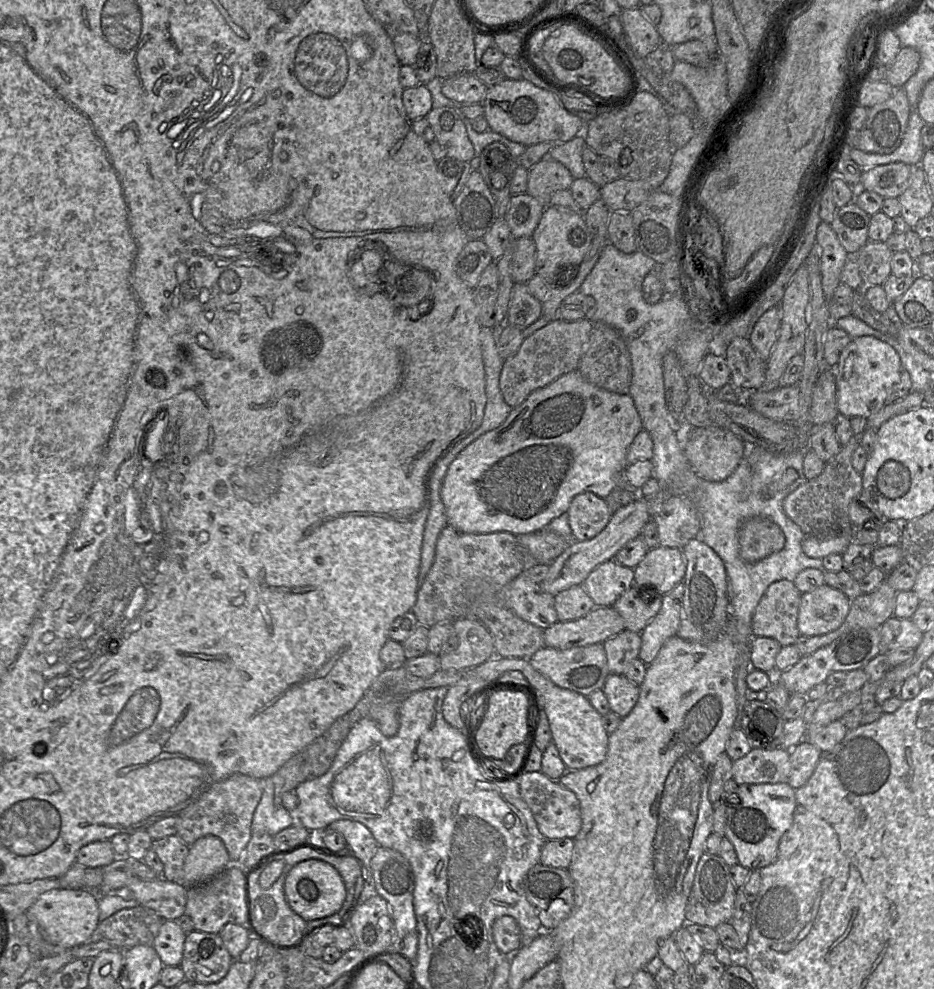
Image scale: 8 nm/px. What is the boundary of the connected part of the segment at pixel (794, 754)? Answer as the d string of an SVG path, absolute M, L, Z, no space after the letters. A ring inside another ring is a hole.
M806 739L792 749L786 750L789 751L791 763L787 783L793 789L797 789L803 786L814 772L821 756L821 750Z

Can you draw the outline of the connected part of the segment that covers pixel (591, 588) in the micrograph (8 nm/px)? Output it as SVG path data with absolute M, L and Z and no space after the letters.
M615 560L597 566L582 586L595 606L613 606L615 601L634 585L634 569Z

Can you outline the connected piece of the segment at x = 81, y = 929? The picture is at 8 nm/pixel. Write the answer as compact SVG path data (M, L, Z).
M58 888L47 891L29 907L26 914L35 922L44 939L53 945L73 948L89 941L99 924L99 904L97 891Z

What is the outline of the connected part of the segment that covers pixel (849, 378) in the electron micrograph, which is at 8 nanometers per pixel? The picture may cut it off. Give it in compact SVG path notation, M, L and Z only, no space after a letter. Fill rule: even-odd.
M873 336L853 338L834 368L839 416L868 419L879 411L889 402L890 390L899 381L902 369L898 353L889 344Z

